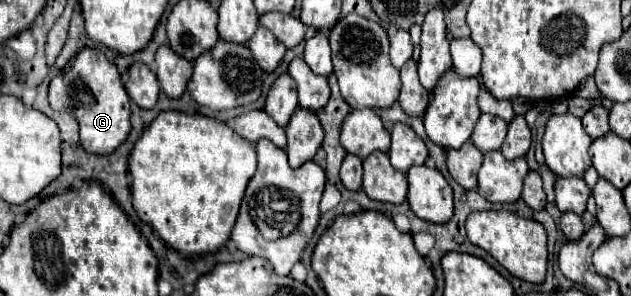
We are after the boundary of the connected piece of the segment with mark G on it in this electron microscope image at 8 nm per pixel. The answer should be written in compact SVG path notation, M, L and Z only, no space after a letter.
M81 49L65 71L59 71L49 85L49 103L55 111L69 111L81 127L81 147L87 153L109 155L131 131L131 99L121 83L117 67L97 49Z

